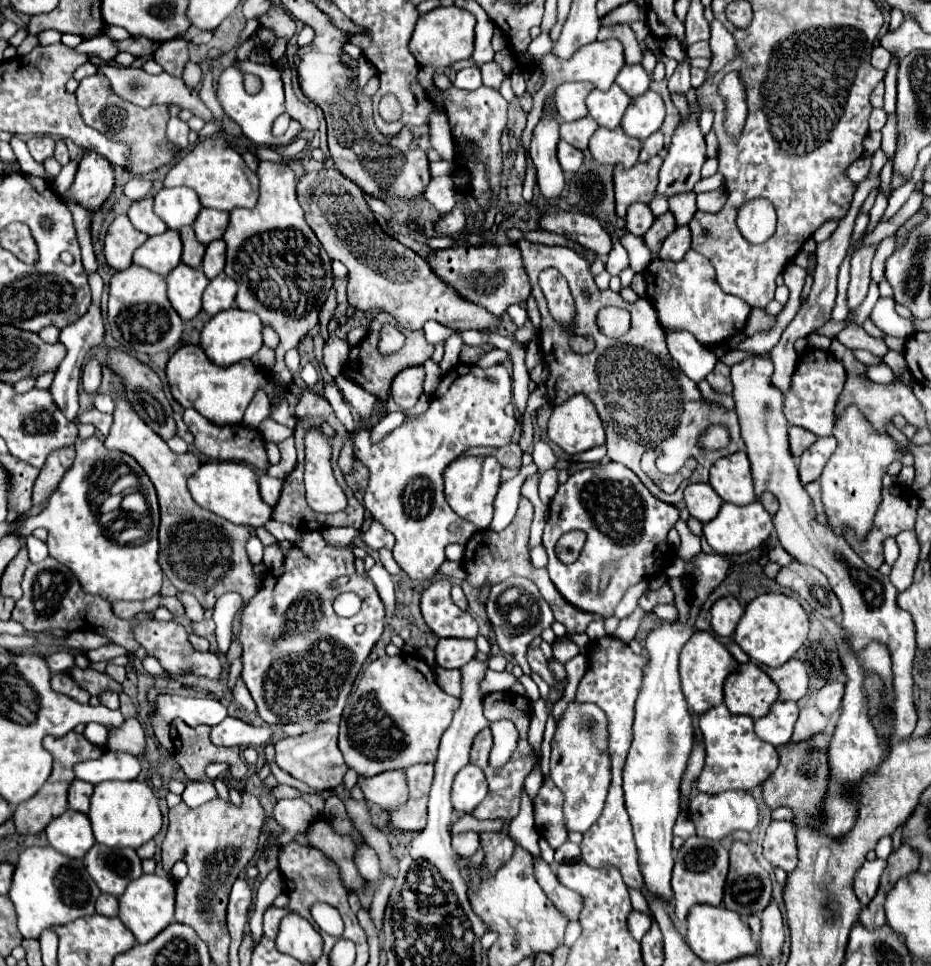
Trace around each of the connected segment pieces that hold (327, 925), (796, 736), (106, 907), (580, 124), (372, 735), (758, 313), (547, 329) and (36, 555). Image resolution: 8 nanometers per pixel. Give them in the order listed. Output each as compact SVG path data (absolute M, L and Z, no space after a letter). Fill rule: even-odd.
M315 903L310 912L321 930L333 936L342 936L344 923L336 908L326 903Z
M803 708L795 724L791 742L805 742L807 738L823 734L825 728L827 728L827 718L817 708Z
M101 894L97 898L97 914L117 916L117 910L119 910L119 900L113 898L111 894Z
M585 116L577 122L563 122L561 124L561 140L569 142L571 146L575 146L579 150L587 150L589 138L595 134L597 126L599 124L591 116Z
M381 656L367 666L343 710L339 728L343 760L360 776L435 762L441 734L447 730L457 706L459 700L439 688L431 666L419 656Z
M753 308L747 322L745 322L745 336L753 336L757 330L765 330L765 326L773 328L775 323L775 316L767 314L765 308Z
M527 239L519 240L519 248L523 254L525 270L531 280L531 292L539 304L541 310L541 350L545 354L545 362L551 370L547 380L547 398L553 406L563 404L575 394L585 394L593 400L599 418L605 424L607 434L607 456L613 462L621 462L627 468L631 468L641 482L651 490L653 496L657 496L663 502L679 504L683 500L683 490L677 490L677 494L665 494L661 488L651 482L651 478L641 472L639 460L645 450L663 450L663 470L671 470L667 474L677 472L689 456L697 460L697 482L707 482L709 468L723 456L729 456L733 452L745 450L743 438L739 434L739 422L737 414L733 410L725 410L719 406L711 406L701 398L701 392L693 380L689 380L673 362L669 356L663 328L659 326L657 312L653 310L653 304L645 298L639 298L637 304L627 304L619 292L601 292L591 276L591 264L587 260L581 260L577 253L567 247L549 246L540 243L532 243ZM555 261L561 261L559 272L569 282L573 300L575 300L575 318L569 328L557 324L557 320L547 310L547 300L543 298L543 292L537 284L537 276L545 268L556 267ZM581 290L589 290L587 294L591 298L583 298ZM605 306L617 306L627 308L631 314L631 328L627 334L619 338L605 336L597 326L597 312ZM577 332L579 336L593 336L597 342L595 352L591 354L577 354L569 346L569 334ZM711 424L723 424L729 430L731 442L725 450L701 450L699 438L705 434L705 430Z
M32 535L26 537L26 546L31 562L41 562L47 556L47 544Z

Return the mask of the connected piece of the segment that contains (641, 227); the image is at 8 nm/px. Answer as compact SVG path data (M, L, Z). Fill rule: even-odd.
M637 202L637 204L629 206L627 218L625 218L625 222L627 222L625 228L627 228L631 234L635 234L635 236L643 236L643 234L651 228L653 220L655 220L655 216L653 216L651 208L649 208L647 204Z

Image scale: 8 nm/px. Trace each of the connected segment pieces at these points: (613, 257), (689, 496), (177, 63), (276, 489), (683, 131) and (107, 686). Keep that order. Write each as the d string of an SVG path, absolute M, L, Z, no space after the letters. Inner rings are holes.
M611 234L611 242L613 242L613 250L609 252L609 260L607 260L605 268L611 276L617 276L617 274L621 274L621 270L629 268L629 256L627 256L627 250L621 246L617 234Z
M687 484L685 504L689 514L705 524L719 514L723 500L717 498L717 492L709 484Z
M171 40L171 42L165 42L165 44L161 44L155 50L153 58L171 76L181 76L185 64L189 62L189 48L187 46L189 46L187 40Z
M261 474L261 476L259 476L259 486L261 486L261 498L263 498L269 506L275 506L277 500L279 500L279 494L281 494L283 480L271 478L271 476L267 476L267 474Z
M695 98L695 106L689 106L689 114L685 118L681 118L681 122L679 122L675 134L673 134L673 140L671 140L671 146L667 150L665 162L659 170L659 184L657 184L655 196L665 196L669 200L673 194L691 192L693 186L701 180L701 166L707 160L707 150L705 150L705 138L701 134L699 118L697 118L695 110L701 110L699 98Z
M71 668L73 678L79 682L81 688L85 688L91 696L99 696L103 692L123 692L123 684L115 682L109 674L97 672L97 670L81 670L81 668Z

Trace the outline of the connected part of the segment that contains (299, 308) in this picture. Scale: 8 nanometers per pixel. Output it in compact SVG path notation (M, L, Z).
M285 160L281 162L261 162L257 176L261 180L261 196L255 208L245 210L245 208L235 208L231 212L231 220L227 226L227 232L223 240L227 242L227 264L225 264L225 274L233 278L239 286L237 292L237 306L241 310L255 312L265 326L271 326L279 338L281 344L275 350L277 354L277 366L273 368L275 382L289 386L293 376L287 370L283 362L283 354L291 348L295 348L307 334L313 330L319 322L319 310L325 304L325 298L329 294L333 274L331 274L331 258L323 250L321 242L313 234L313 230L307 226L303 218L303 210L297 202L295 194L295 174L289 168Z

